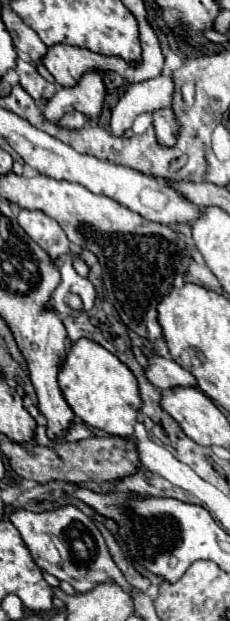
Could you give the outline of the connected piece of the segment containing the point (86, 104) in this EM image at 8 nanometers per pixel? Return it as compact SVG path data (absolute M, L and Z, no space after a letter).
M87 72L81 82L73 88L61 88L43 108L43 114L47 120L57 122L63 114L77 110L91 116L91 120L99 118L101 106L107 92L103 86L103 74L99 72Z

